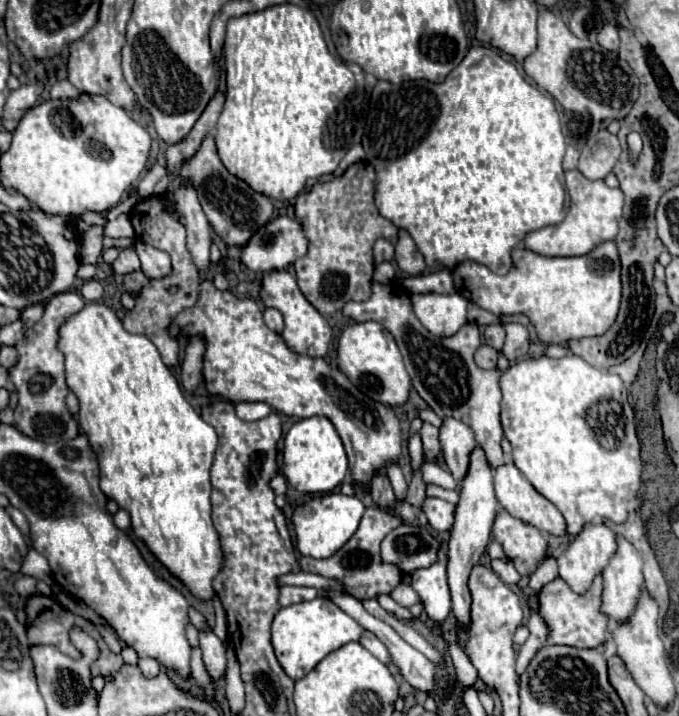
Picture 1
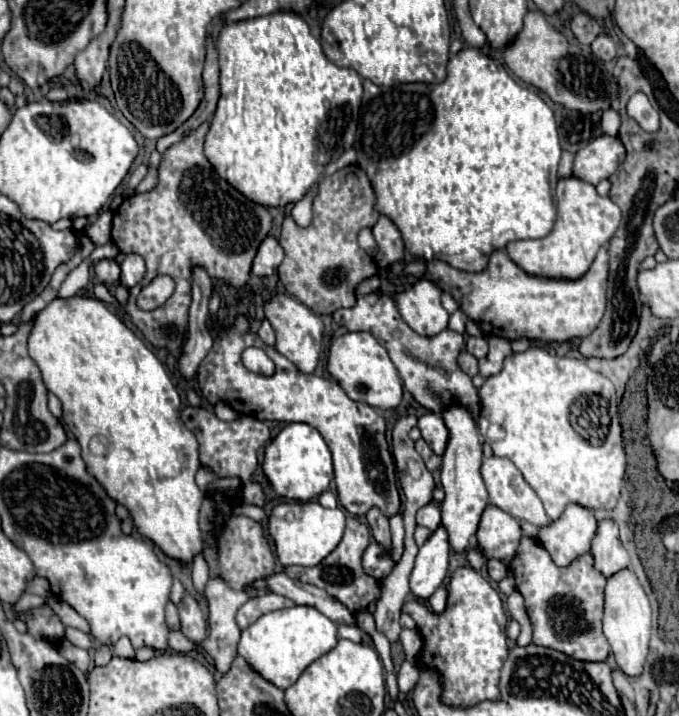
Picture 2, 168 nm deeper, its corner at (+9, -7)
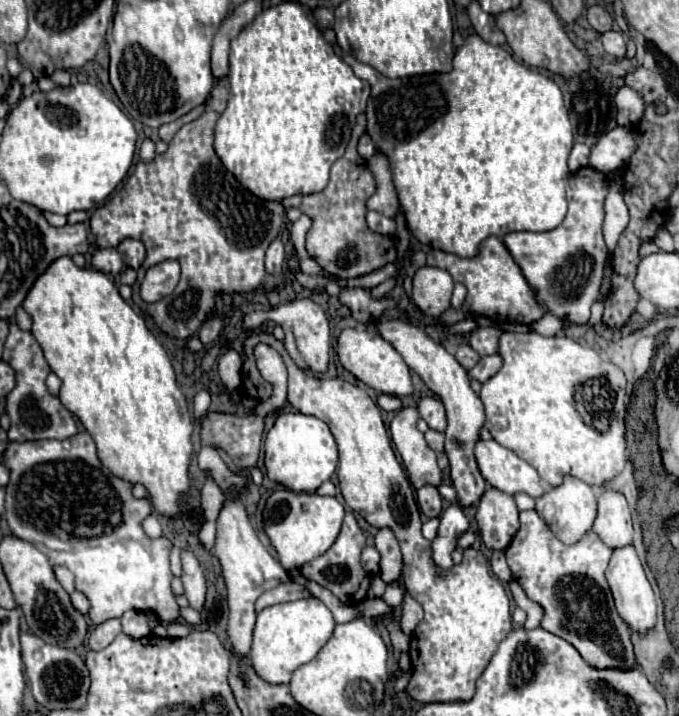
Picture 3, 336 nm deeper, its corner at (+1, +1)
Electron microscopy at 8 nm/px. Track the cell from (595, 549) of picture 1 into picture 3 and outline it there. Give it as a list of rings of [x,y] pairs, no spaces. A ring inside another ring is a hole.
[[[566,475],[564,481],[558,487],[548,489],[542,497],[536,499],[536,511],[538,511],[538,515],[542,515],[542,519],[548,523],[548,527],[552,529],[552,533],[562,543],[572,545],[586,531],[592,529],[594,515],[596,515],[596,493],[594,493],[594,489],[588,483],[584,483],[584,481],[576,479],[576,477]]]

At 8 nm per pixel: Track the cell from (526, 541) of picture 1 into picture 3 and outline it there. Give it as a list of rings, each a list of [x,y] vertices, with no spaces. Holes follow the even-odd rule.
[[[494,487],[486,489],[476,507],[476,521],[488,549],[506,549],[518,531],[518,507],[514,497]]]

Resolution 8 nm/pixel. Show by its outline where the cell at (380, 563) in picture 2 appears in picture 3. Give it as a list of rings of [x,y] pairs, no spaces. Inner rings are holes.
[[[364,547],[362,555],[360,555],[360,563],[362,563],[362,569],[366,573],[376,575],[378,573],[378,563],[380,563],[380,555],[378,555],[376,547]]]

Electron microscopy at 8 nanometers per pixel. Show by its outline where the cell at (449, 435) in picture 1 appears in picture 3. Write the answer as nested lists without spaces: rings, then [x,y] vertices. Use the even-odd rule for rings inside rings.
[[[424,397],[418,403],[418,413],[428,423],[430,429],[434,429],[434,431],[446,429],[446,413],[444,413],[444,405],[438,397]]]

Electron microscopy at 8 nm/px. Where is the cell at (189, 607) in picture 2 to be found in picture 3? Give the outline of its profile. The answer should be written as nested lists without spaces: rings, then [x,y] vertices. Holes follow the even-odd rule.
[[[182,549],[182,583],[184,583],[184,595],[190,601],[190,607],[200,609],[206,597],[206,583],[204,573],[198,565],[196,555],[190,549]]]

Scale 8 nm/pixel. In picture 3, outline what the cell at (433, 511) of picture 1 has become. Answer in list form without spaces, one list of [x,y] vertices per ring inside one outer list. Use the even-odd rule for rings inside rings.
[[[424,485],[416,491],[418,505],[426,517],[438,517],[442,511],[442,497],[434,485]]]

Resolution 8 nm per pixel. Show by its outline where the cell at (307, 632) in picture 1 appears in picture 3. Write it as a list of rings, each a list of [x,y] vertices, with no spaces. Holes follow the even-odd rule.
[[[306,597],[290,603],[278,603],[262,609],[254,627],[252,643],[252,667],[254,671],[272,685],[288,685],[292,673],[312,661],[324,647],[334,631],[334,617],[330,609],[316,597]]]

